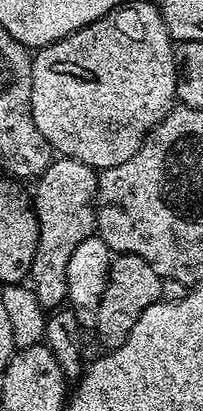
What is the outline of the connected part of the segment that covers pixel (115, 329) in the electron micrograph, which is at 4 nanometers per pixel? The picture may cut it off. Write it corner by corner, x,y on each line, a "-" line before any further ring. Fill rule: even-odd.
118,254
111,259
108,283
102,293
102,302
98,307
97,322
94,325
94,331
100,337
105,351
116,350
126,344
126,336
130,336
130,332
134,332
134,324
138,324
138,316
142,316
146,308
161,301
160,285
160,274
154,272
154,268
150,268
150,264
142,260
142,256

